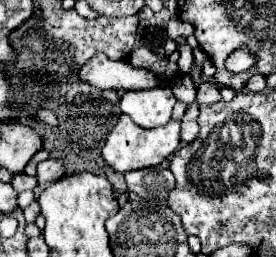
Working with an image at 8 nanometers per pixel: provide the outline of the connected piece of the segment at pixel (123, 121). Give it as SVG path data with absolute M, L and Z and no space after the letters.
M122 114L118 118L118 124L110 132L110 136L106 138L106 146L102 150L102 156L108 166L112 166L116 172L126 174L130 170L140 170L140 168L150 168L150 166L162 164L168 156L172 156L180 148L180 142L182 142L180 120L170 120L168 124L160 126L160 128L144 130L142 126L134 124L128 116Z

